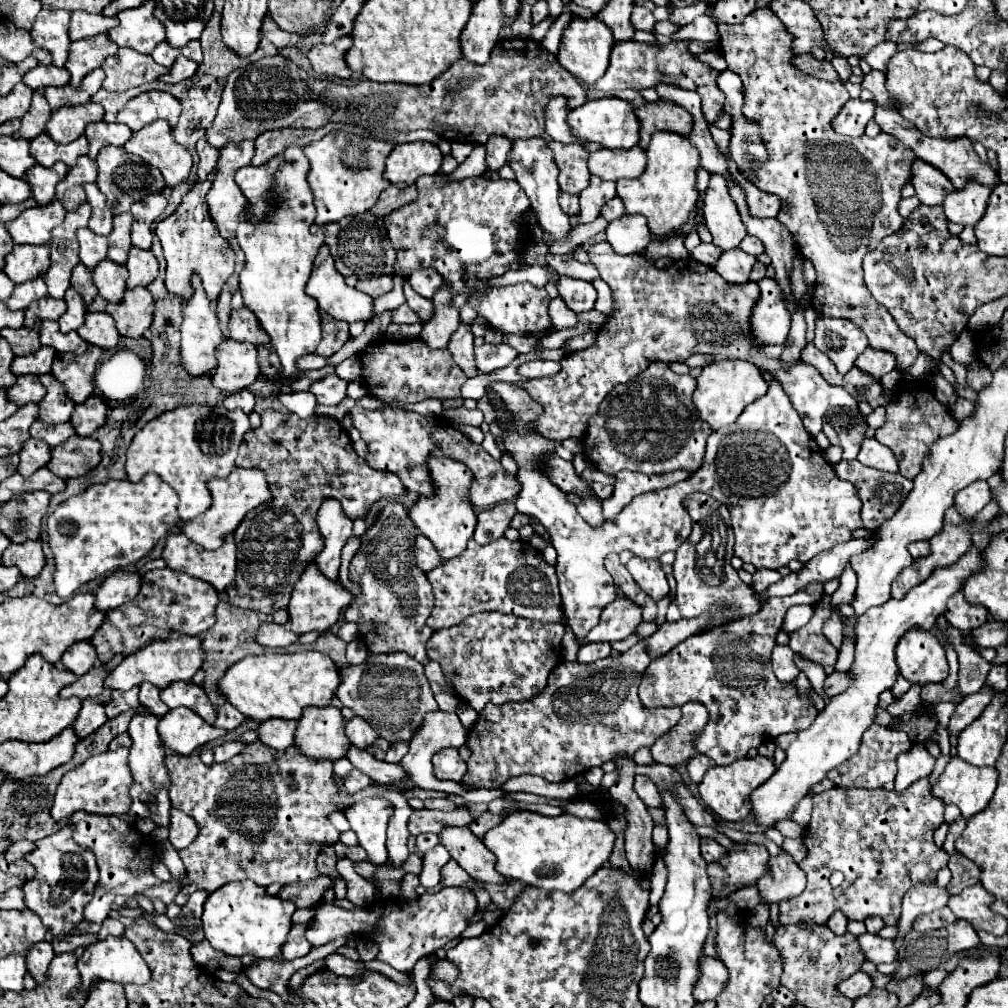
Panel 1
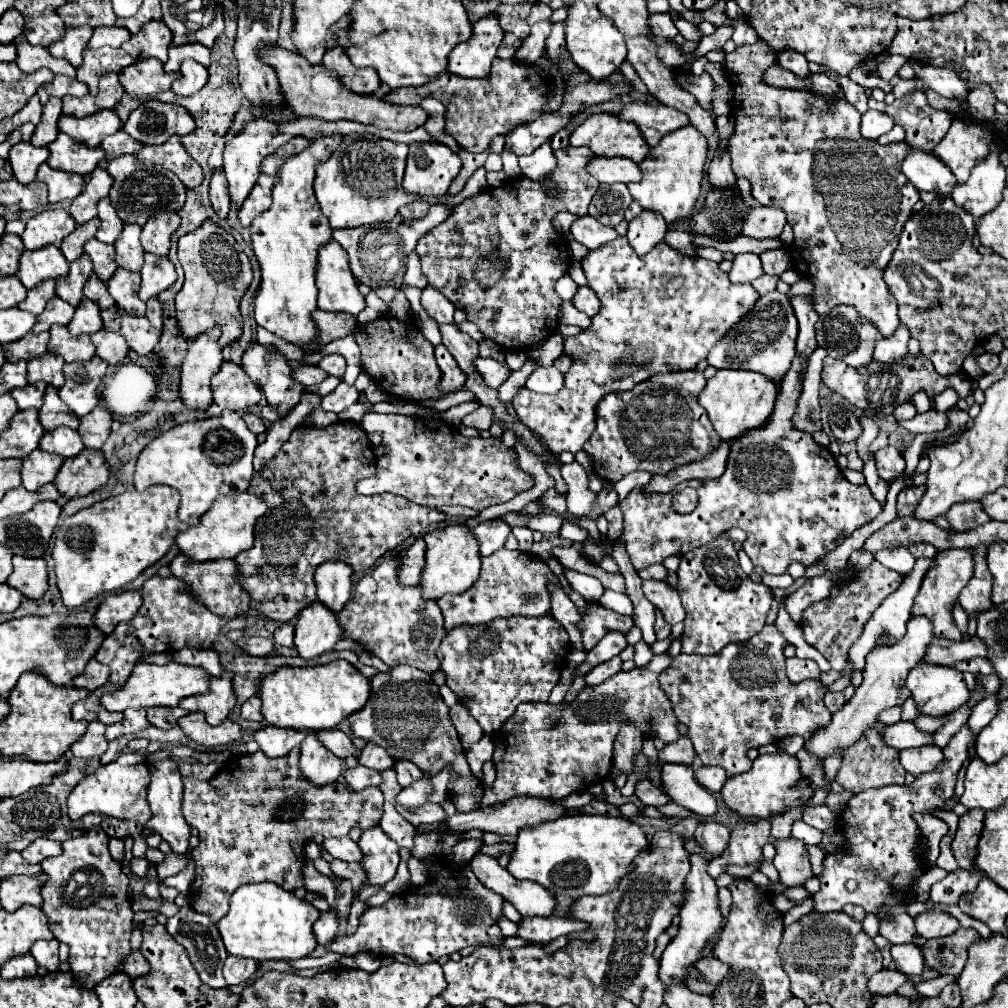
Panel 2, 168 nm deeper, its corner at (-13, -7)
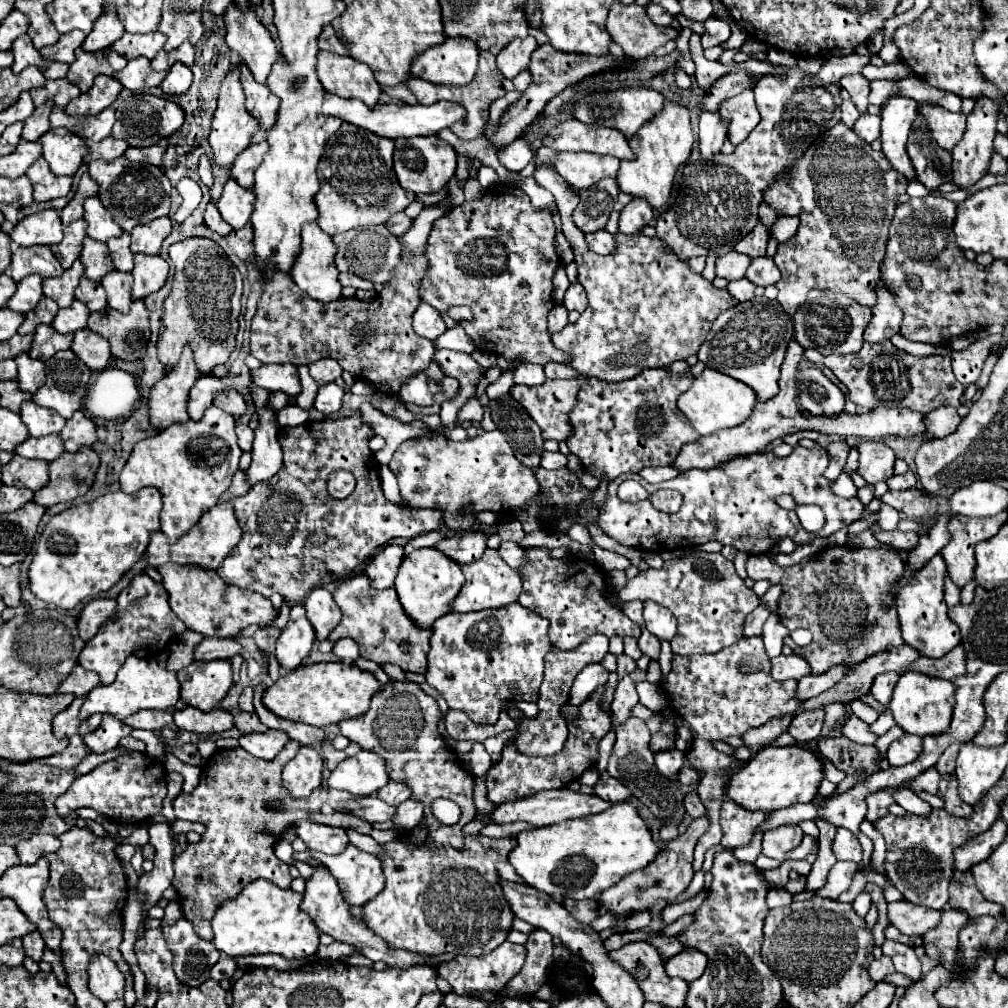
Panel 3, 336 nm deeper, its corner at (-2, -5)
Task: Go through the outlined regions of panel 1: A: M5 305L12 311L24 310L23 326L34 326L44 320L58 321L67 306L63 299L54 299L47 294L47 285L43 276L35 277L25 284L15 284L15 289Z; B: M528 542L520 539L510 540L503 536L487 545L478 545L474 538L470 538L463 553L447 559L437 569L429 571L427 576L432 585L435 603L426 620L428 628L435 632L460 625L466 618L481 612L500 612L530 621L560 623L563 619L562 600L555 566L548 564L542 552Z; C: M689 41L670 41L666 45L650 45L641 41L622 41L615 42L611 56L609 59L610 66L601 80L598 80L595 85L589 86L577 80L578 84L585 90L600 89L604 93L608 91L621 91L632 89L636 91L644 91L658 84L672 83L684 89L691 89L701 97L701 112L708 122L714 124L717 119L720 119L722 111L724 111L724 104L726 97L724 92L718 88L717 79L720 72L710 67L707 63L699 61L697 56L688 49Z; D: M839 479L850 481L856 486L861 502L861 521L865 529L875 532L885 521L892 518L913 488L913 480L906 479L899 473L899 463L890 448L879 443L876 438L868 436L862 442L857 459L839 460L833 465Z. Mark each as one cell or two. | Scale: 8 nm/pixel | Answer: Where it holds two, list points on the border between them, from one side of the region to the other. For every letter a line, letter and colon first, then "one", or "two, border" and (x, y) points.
A: two, border (47, 294), (35, 300), (24, 310)
B: one
C: one
D: two, border (856, 459), (875, 468), (898, 472)

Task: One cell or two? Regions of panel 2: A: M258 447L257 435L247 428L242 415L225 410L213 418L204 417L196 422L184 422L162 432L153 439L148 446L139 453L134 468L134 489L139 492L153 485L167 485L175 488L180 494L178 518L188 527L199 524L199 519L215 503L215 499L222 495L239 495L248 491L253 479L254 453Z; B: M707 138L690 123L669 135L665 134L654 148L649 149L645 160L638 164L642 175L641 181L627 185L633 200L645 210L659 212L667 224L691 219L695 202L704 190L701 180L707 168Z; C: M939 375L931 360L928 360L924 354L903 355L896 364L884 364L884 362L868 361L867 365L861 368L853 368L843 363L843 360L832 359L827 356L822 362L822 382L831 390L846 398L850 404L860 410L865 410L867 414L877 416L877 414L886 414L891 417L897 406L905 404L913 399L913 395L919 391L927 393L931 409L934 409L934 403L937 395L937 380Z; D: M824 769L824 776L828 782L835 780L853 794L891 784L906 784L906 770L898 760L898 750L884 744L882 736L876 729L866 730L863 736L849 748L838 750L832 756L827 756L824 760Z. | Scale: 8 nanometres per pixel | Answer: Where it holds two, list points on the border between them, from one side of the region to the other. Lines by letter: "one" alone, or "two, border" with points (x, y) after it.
A: one
B: one
C: one
D: two, border (842, 750), (841, 762), (834, 775), (834, 779)

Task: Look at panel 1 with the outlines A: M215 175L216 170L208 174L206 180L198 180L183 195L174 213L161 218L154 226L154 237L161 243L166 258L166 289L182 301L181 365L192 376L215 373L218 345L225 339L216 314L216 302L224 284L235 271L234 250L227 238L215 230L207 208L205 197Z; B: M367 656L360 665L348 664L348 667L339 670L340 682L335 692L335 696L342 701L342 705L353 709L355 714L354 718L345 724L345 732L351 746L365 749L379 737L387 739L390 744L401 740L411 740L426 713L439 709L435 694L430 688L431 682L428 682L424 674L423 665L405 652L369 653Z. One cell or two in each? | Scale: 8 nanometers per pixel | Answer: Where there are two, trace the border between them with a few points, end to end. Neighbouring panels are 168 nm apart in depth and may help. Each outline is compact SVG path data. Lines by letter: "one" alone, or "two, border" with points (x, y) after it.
A: two, border (182, 301), (190, 294), (190, 277), (195, 272), (201, 278), (206, 295), (215, 302)
B: two, border (355, 716), (361, 716), (367, 720), (379, 736)

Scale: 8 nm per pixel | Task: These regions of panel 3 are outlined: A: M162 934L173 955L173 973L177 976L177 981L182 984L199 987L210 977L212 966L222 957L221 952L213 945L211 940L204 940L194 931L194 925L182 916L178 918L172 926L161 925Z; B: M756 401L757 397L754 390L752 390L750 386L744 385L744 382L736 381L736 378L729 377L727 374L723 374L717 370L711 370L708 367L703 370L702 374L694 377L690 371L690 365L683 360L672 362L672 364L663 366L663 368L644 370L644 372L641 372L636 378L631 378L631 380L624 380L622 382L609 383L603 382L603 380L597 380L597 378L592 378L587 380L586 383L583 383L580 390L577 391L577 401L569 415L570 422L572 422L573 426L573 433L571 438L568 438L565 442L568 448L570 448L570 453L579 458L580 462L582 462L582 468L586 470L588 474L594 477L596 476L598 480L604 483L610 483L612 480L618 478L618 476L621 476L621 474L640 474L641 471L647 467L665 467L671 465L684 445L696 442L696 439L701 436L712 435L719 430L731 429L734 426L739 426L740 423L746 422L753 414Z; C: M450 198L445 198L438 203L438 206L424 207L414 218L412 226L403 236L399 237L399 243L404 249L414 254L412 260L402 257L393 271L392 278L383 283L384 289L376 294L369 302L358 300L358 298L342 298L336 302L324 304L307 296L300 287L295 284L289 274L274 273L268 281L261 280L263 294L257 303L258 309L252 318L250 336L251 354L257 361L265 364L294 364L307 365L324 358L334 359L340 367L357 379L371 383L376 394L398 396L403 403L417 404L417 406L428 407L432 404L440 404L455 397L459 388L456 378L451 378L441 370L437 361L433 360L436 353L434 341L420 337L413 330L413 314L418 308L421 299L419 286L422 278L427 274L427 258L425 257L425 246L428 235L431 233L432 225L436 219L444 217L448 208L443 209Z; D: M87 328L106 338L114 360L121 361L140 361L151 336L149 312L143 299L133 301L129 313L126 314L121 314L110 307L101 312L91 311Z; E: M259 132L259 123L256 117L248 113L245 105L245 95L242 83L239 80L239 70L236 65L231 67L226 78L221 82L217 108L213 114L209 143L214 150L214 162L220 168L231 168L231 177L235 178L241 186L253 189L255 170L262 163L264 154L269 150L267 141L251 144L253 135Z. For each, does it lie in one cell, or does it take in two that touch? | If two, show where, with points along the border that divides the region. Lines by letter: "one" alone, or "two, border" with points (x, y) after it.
A: one
B: two, border (695, 377), (691, 384), (676, 399), (676, 407), (701, 435)
C: two, border (432, 360), (418, 373), (413, 374), (400, 387), (396, 395)
D: one
E: two, border (251, 145), (235, 158), (231, 167)

